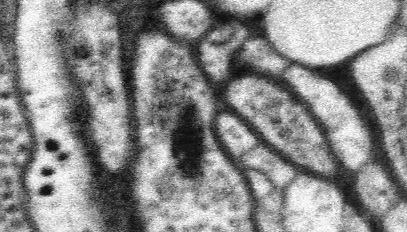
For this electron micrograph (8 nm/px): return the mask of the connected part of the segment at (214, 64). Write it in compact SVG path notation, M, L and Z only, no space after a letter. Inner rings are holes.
M231 22L233 36L225 44L213 44L207 40L201 40L197 46L197 60L203 68L207 80L213 84L221 84L227 78L233 76L233 60L237 60L237 50L247 36L249 30L241 22Z

